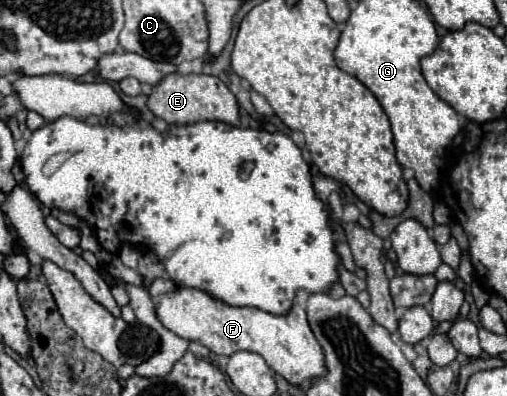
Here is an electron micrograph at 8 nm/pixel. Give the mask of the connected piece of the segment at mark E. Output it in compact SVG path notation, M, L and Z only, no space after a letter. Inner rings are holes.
M168 74L162 78L158 86L152 88L152 94L148 96L148 108L162 120L174 126L186 126L202 120L220 120L230 126L240 126L240 114L238 114L238 102L236 96L228 90L228 86L216 78L206 74Z

